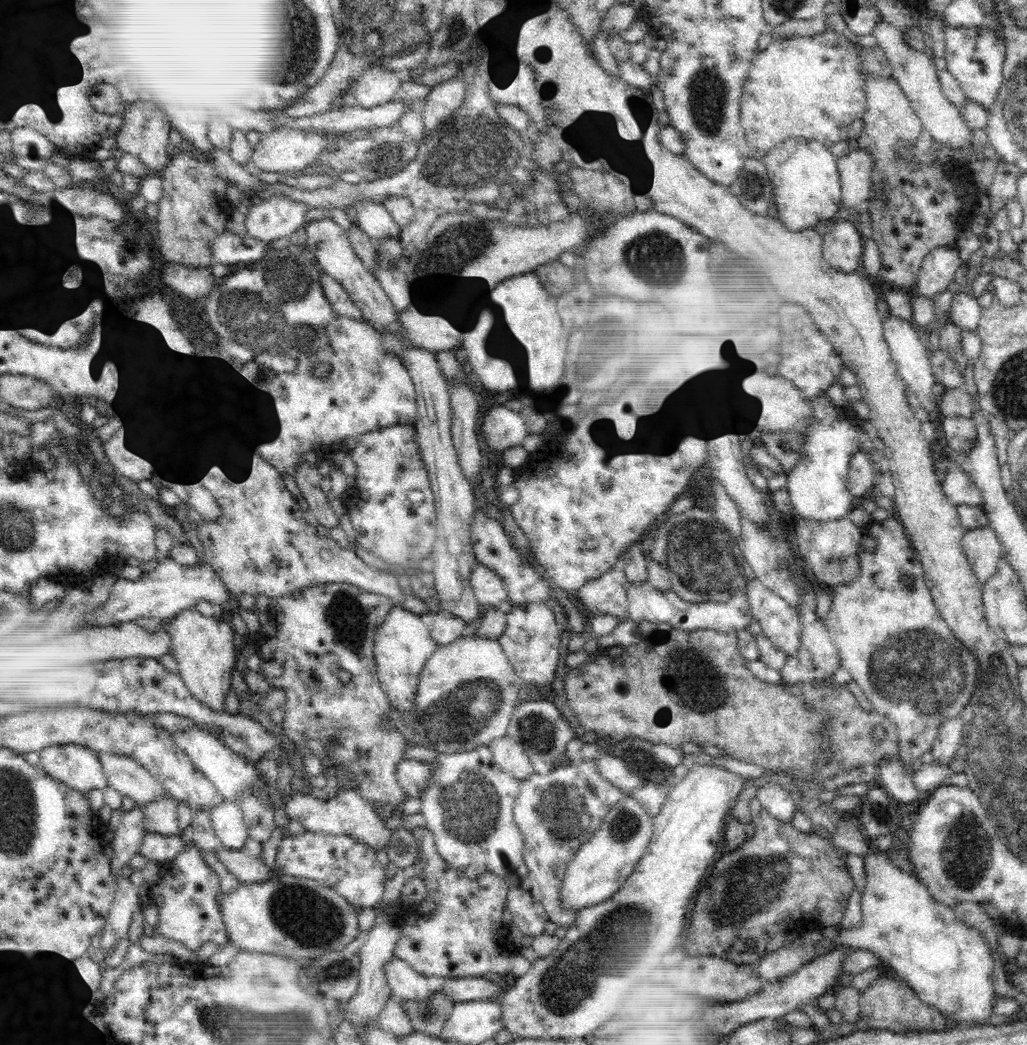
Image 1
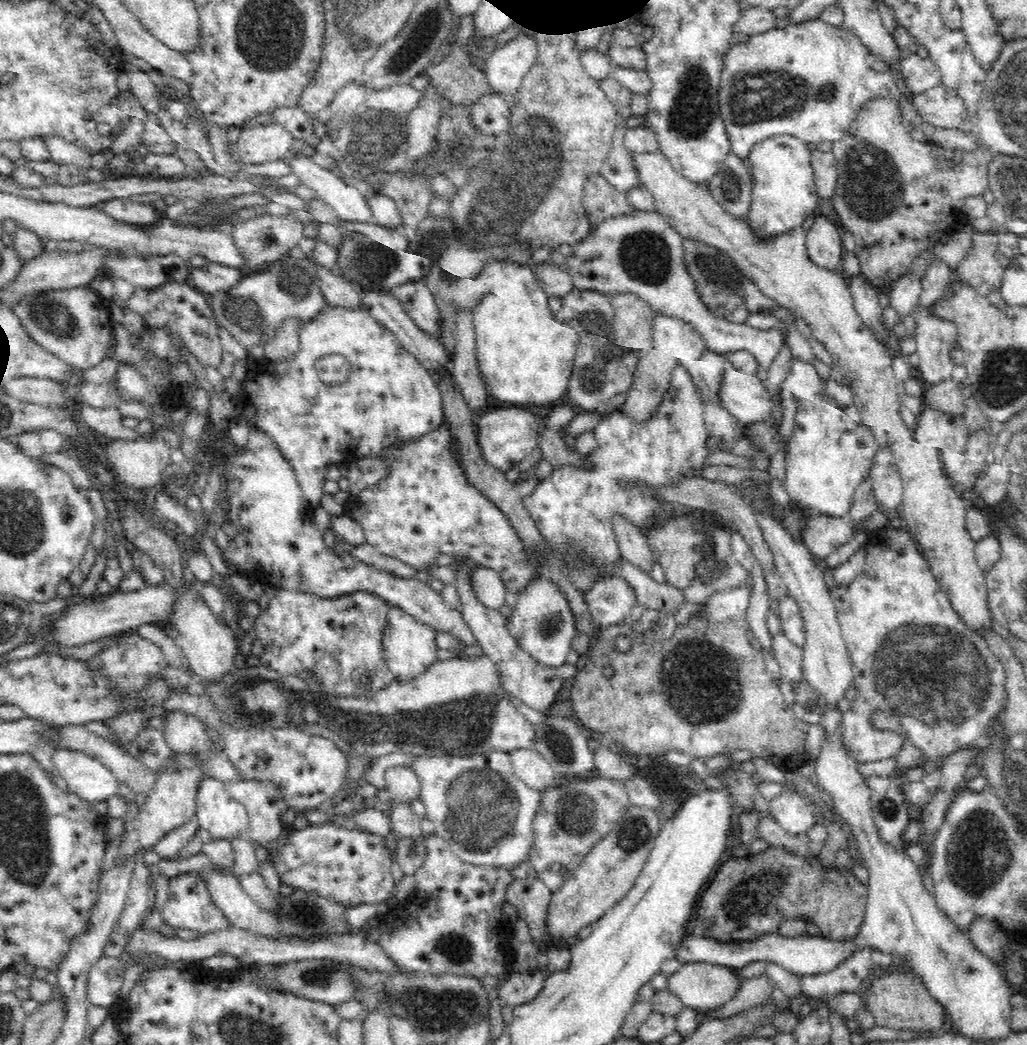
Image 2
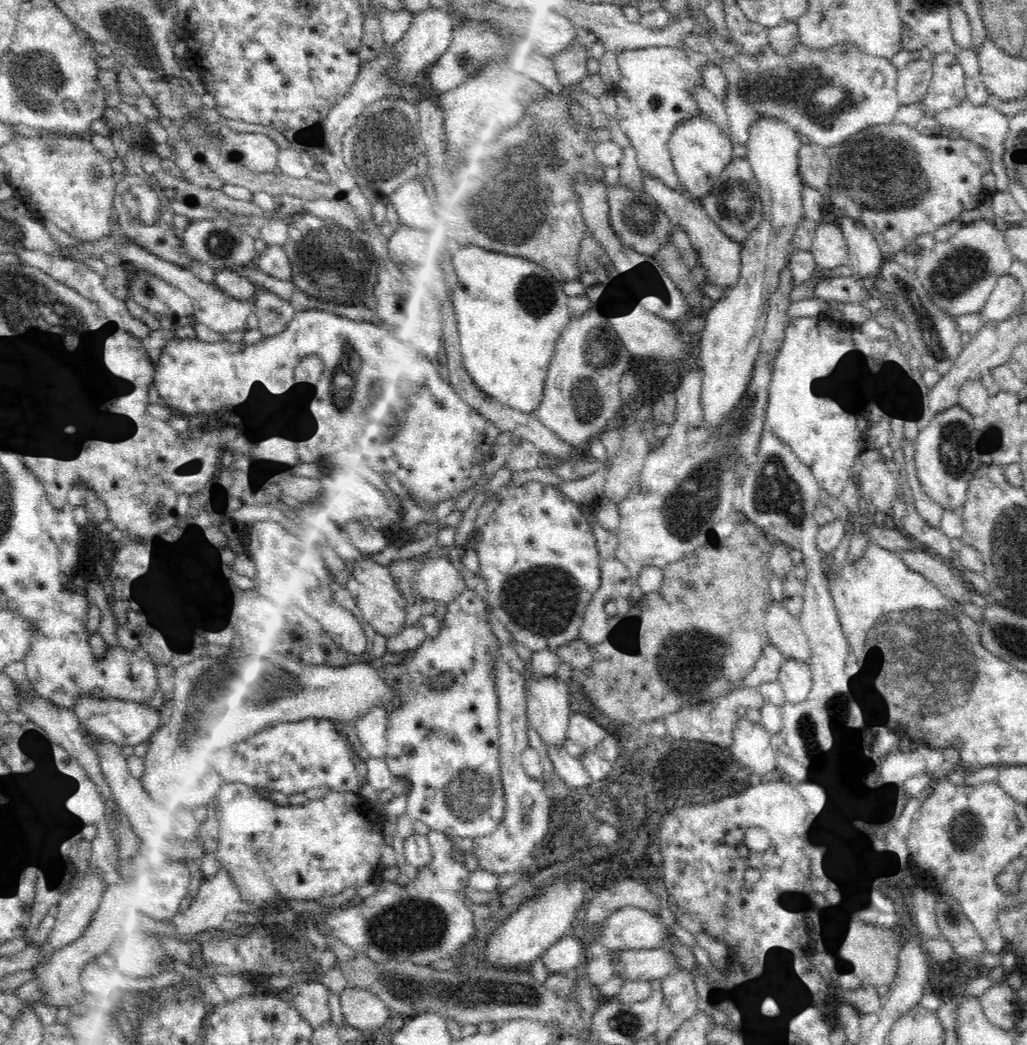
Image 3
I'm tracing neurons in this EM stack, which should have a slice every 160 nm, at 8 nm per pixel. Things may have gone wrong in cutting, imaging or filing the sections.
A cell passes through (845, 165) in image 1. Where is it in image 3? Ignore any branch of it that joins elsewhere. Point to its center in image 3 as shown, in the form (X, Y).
(814, 170)

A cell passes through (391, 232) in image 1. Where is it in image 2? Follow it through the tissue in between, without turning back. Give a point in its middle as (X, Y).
(346, 201)

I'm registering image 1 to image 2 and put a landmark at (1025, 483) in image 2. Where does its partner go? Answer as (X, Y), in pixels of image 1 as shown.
(1012, 478)

